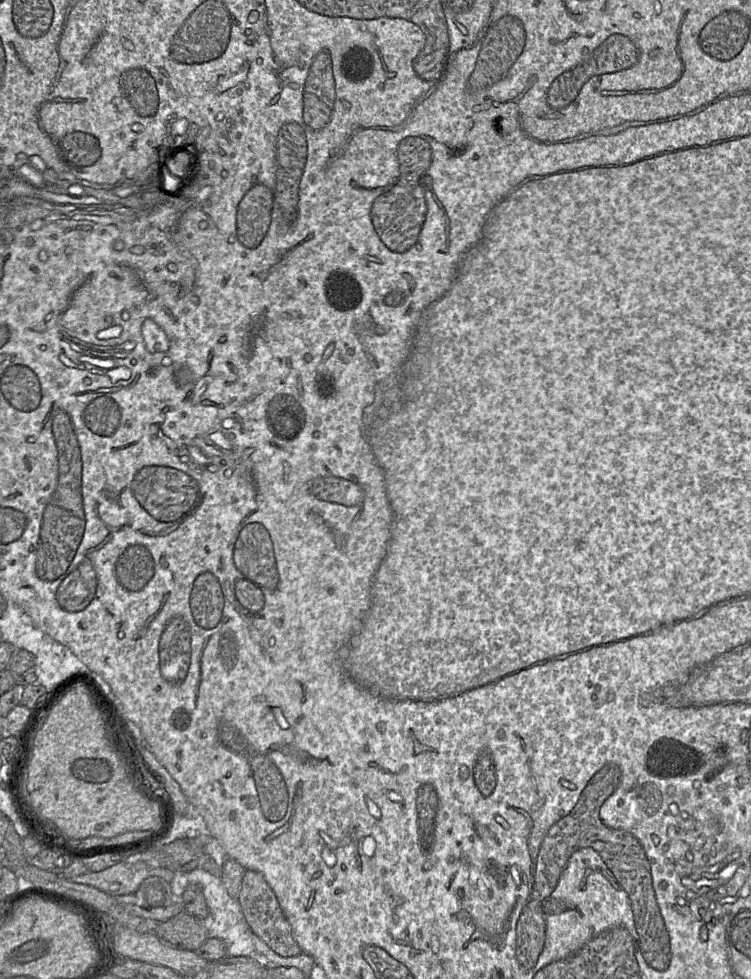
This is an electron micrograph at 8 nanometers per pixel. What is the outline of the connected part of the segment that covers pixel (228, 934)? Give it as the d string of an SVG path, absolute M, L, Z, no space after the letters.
M197 867L188 874L177 874L176 878L170 882L172 892L179 897L179 902L182 902L182 895L189 884L197 884L200 886L205 897L209 913L204 919L208 929L208 937L216 937L223 940L227 946L227 956L253 957L254 944L252 934L240 907L237 898L230 896L225 889L221 877L216 877L201 867Z

